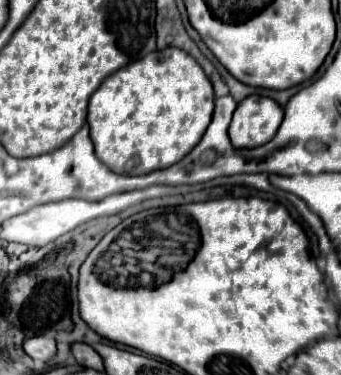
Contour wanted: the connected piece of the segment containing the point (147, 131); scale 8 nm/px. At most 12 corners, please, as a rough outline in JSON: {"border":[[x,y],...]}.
{"border":[[182,49],[112,73],[88,103],[120,175],[178,163],[214,89]]}

